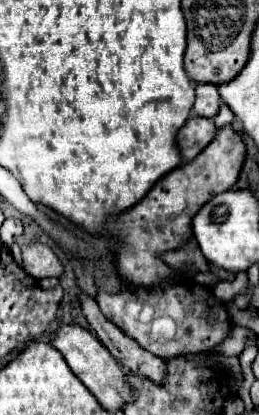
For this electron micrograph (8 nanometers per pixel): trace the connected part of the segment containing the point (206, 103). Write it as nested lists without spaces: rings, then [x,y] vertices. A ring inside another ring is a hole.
[[[197,84],[195,90],[197,90],[197,98],[195,98],[195,104],[193,104],[195,114],[203,116],[203,118],[217,116],[219,102],[221,102],[217,86],[215,84]]]

